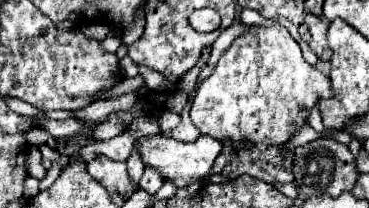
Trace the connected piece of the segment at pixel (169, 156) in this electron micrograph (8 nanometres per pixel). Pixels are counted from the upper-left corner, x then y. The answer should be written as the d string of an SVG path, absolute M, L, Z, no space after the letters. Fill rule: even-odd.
M152 136L152 138L138 138L138 150L144 158L144 164L160 168L166 180L174 180L178 188L190 184L192 180L206 180L210 178L210 168L216 160L216 156L222 150L222 142L216 138L200 136L196 142L180 142L174 138L164 138L164 136Z

